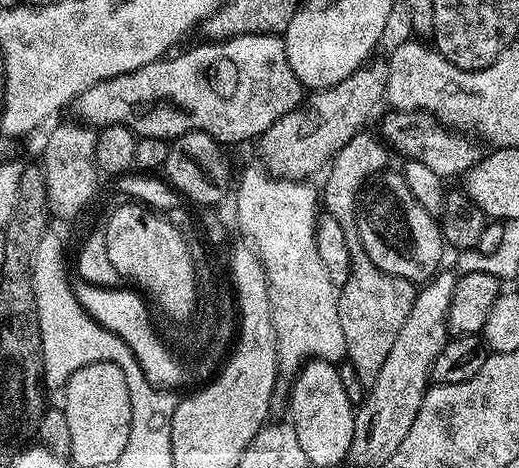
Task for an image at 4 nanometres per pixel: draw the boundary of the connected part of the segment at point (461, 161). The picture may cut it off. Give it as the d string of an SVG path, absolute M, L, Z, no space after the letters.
M391 110L382 117L382 124L382 139L394 151L396 148L403 155L403 158L407 160L425 162L425 166L429 166L429 170L434 170L438 176L444 178L450 178L450 176L462 177L481 159L481 151L479 152L478 148L480 145L470 135L448 128L436 116L431 115L430 112Z

